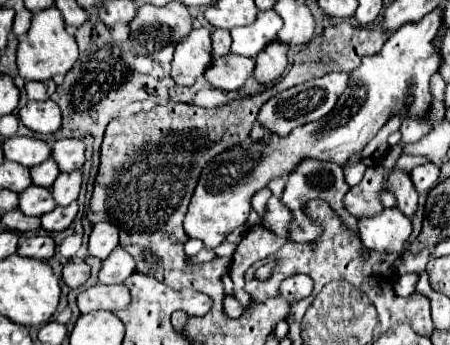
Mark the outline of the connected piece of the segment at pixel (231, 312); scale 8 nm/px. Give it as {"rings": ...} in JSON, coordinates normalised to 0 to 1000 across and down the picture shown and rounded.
{"rings":[[[500,858],[496,887],[500,887],[500,910],[513,916],[513,922],[531,922],[540,910],[540,887],[522,864],[513,864],[513,858]]]}

